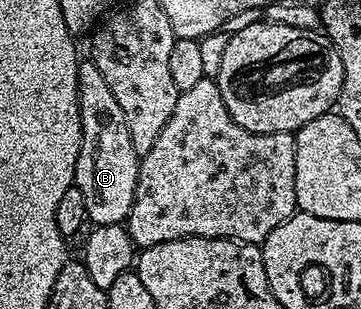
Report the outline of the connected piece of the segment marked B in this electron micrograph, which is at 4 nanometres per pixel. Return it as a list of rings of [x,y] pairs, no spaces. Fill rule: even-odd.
[[[81,61],[77,65],[77,92],[79,93],[79,121],[81,122],[81,148],[79,149],[79,157],[75,165],[75,177],[73,178],[73,186],[78,187],[83,197],[86,199],[86,213],[90,224],[102,227],[103,225],[115,225],[116,223],[124,224],[131,213],[131,205],[135,197],[135,185],[137,184],[137,164],[139,157],[135,153],[135,145],[131,145],[131,133],[127,133],[127,120],[123,118],[123,109],[119,109],[119,101],[115,101],[115,96],[111,94],[111,88],[107,85],[107,81],[103,78],[103,73],[99,73],[99,69],[91,61]]]

